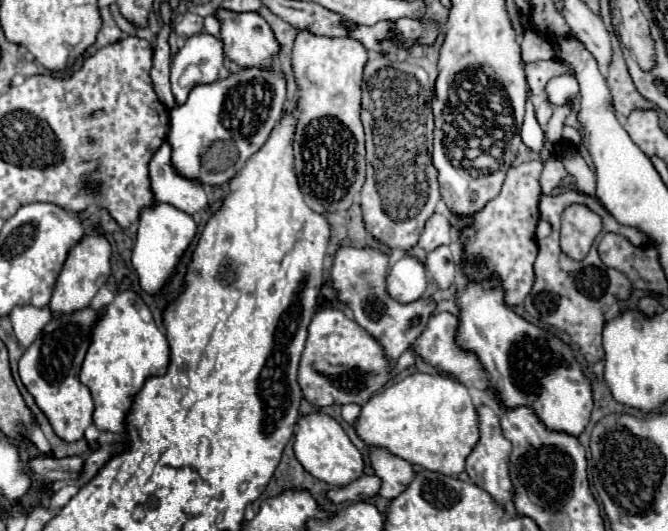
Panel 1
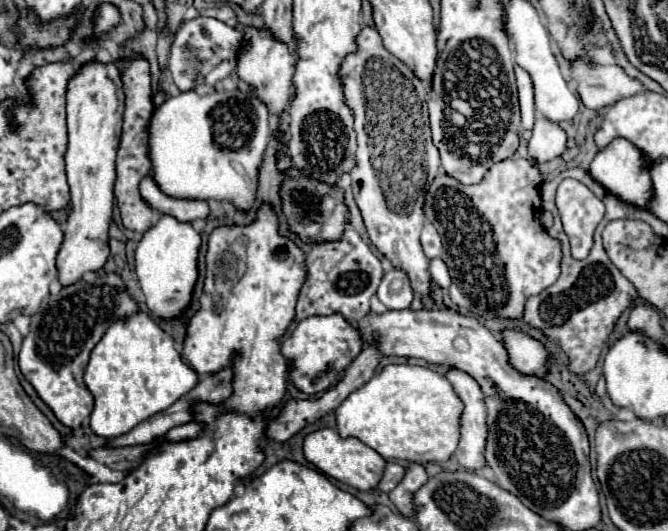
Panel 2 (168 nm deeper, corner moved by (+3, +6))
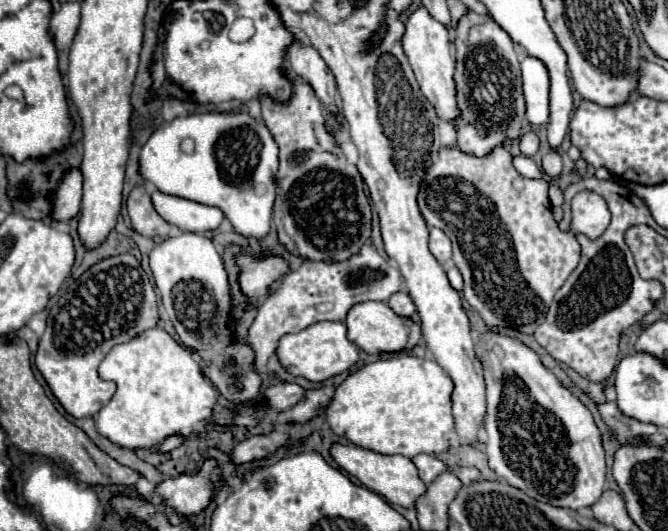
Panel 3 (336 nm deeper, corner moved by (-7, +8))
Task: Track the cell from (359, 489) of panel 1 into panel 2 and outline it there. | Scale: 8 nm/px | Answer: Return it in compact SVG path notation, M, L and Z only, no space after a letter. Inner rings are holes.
M390 462L390 464L386 466L386 470L384 470L382 482L378 484L378 490L380 490L380 492L390 492L390 490L394 490L396 484L404 478L404 474L406 474L406 468L404 468L402 464Z

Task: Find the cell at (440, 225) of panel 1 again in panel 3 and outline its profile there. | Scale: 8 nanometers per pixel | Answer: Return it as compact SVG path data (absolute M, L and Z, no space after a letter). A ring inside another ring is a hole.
M430 228L430 252L436 256L440 264L448 262L452 256L450 240L448 236L444 236L444 232L440 232L440 228Z

